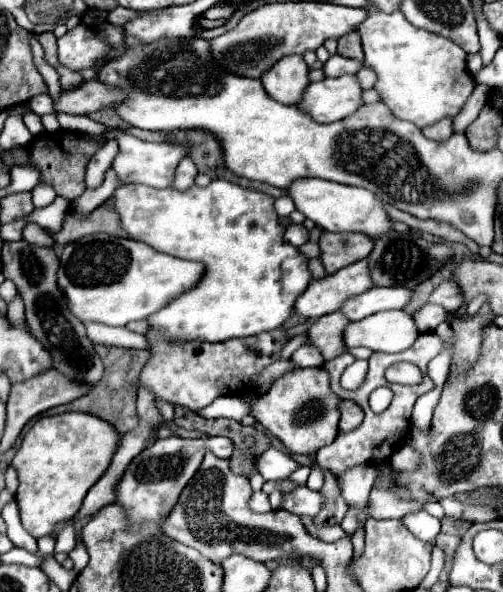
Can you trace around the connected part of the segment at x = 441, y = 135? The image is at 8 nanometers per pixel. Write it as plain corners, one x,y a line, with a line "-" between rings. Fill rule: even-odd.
445,118
439,124
433,124
433,126
423,128
423,136
427,136
429,140
435,140
435,142
443,142
451,134
453,134
453,130
451,130
451,118

